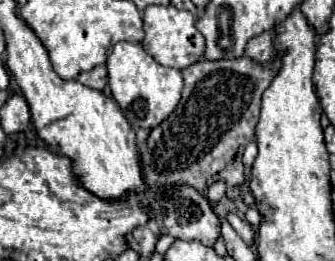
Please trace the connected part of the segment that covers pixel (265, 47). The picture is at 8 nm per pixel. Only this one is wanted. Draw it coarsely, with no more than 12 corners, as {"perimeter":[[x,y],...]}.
{"perimeter":[[274,32],[254,36],[244,56],[266,64],[274,56]]}

